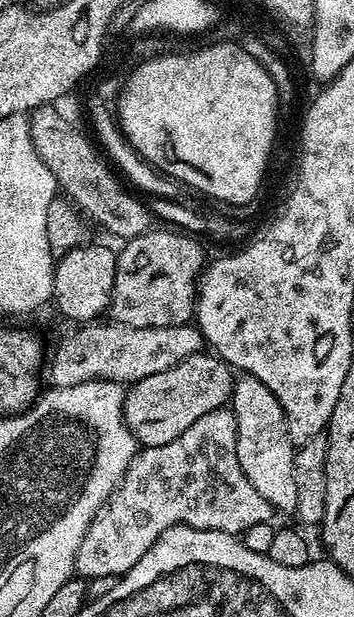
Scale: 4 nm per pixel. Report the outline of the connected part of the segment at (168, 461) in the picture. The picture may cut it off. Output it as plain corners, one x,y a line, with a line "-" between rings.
227,406
212,410
212,414
204,414
204,418
192,422
192,426
188,426
188,430
180,434
180,438
164,442
164,446
135,451
128,470
118,481
118,487
98,509
80,542
74,559
77,575
82,578
106,574
121,576
123,572
132,570
132,566
136,566
136,562
140,562
144,554
148,554
148,550
158,541
160,534
164,534
164,530
177,524
241,534
248,530
248,526
267,523
272,516
270,503
260,498
256,486
252,486
252,482
248,482
248,478
242,473
240,458
236,454
237,441
234,410

